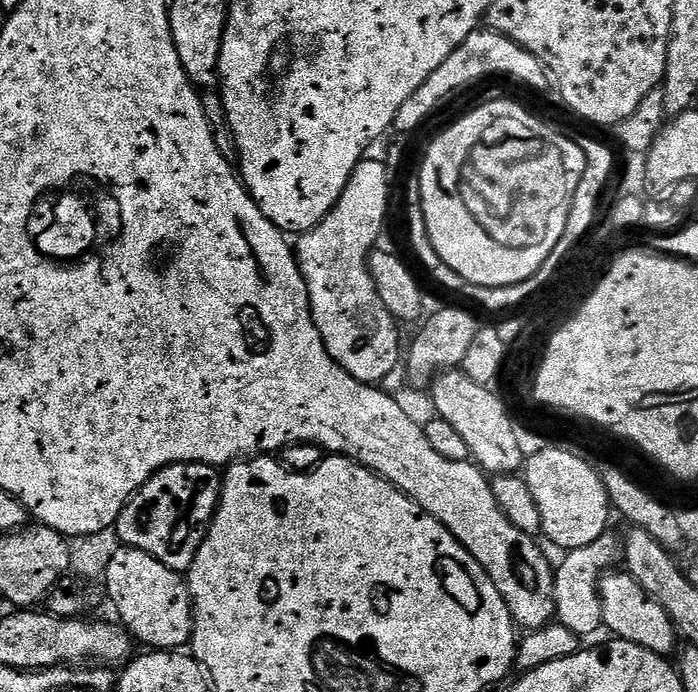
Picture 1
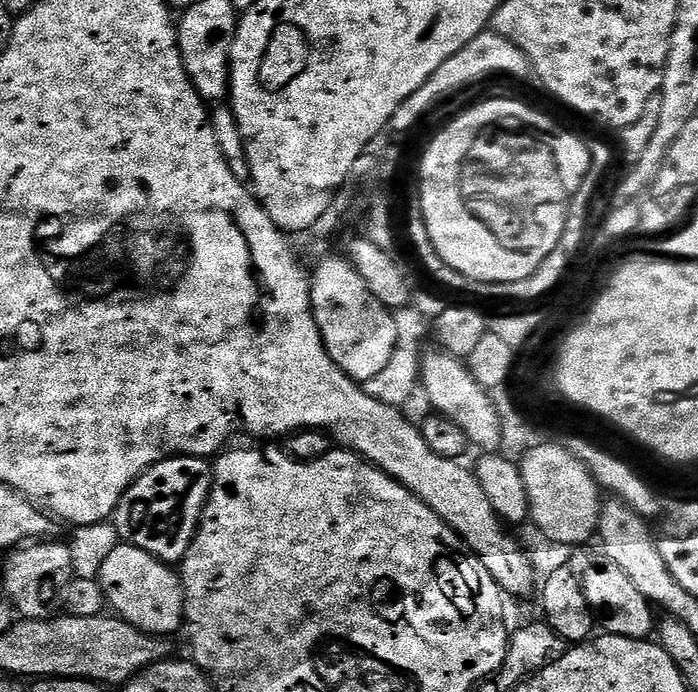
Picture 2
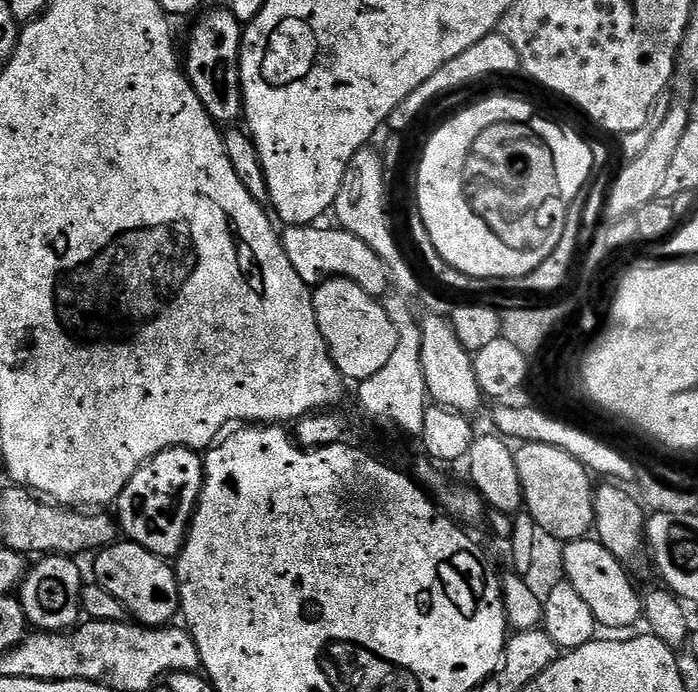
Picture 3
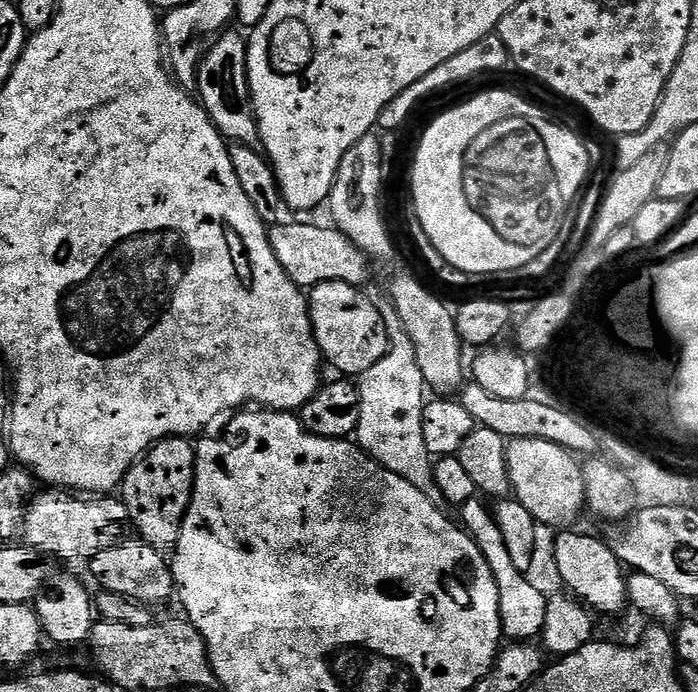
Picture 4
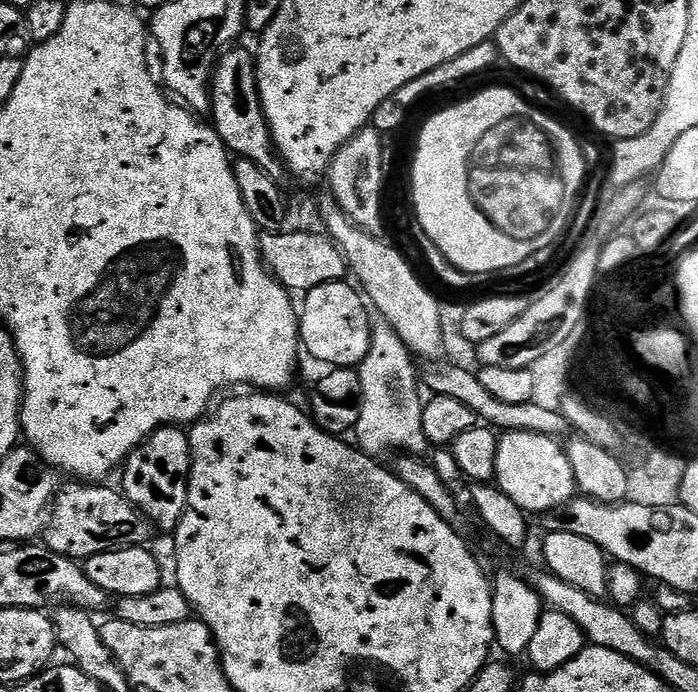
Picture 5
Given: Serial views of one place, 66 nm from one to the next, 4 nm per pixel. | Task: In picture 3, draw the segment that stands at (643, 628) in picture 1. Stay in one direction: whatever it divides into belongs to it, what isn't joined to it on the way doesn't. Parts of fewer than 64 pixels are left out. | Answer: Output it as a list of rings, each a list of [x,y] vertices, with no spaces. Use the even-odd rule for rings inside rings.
[[[595,538],[570,540],[563,545],[564,569],[563,579],[578,590],[578,595],[586,606],[590,606],[590,614],[594,614],[597,625],[604,628],[624,628],[627,624],[639,621],[642,616],[642,596],[632,585],[629,569],[620,563],[606,546],[602,546]]]

